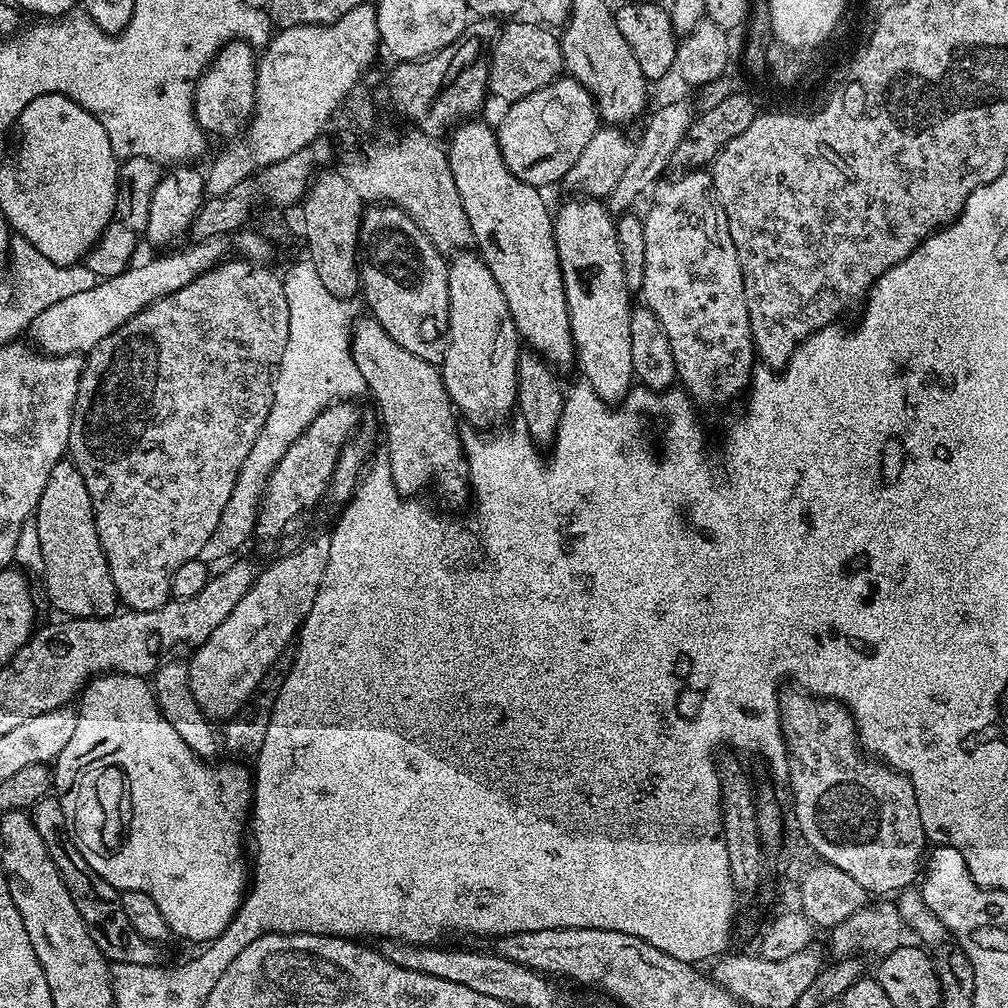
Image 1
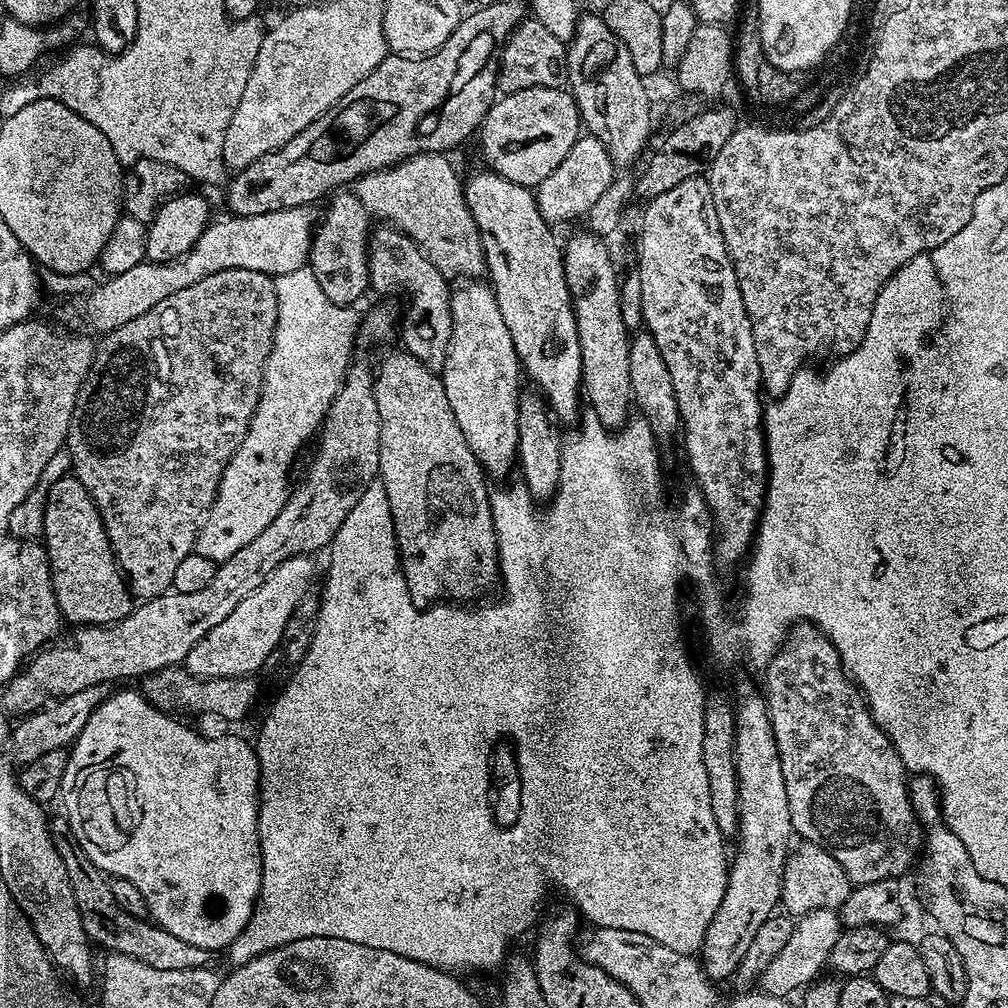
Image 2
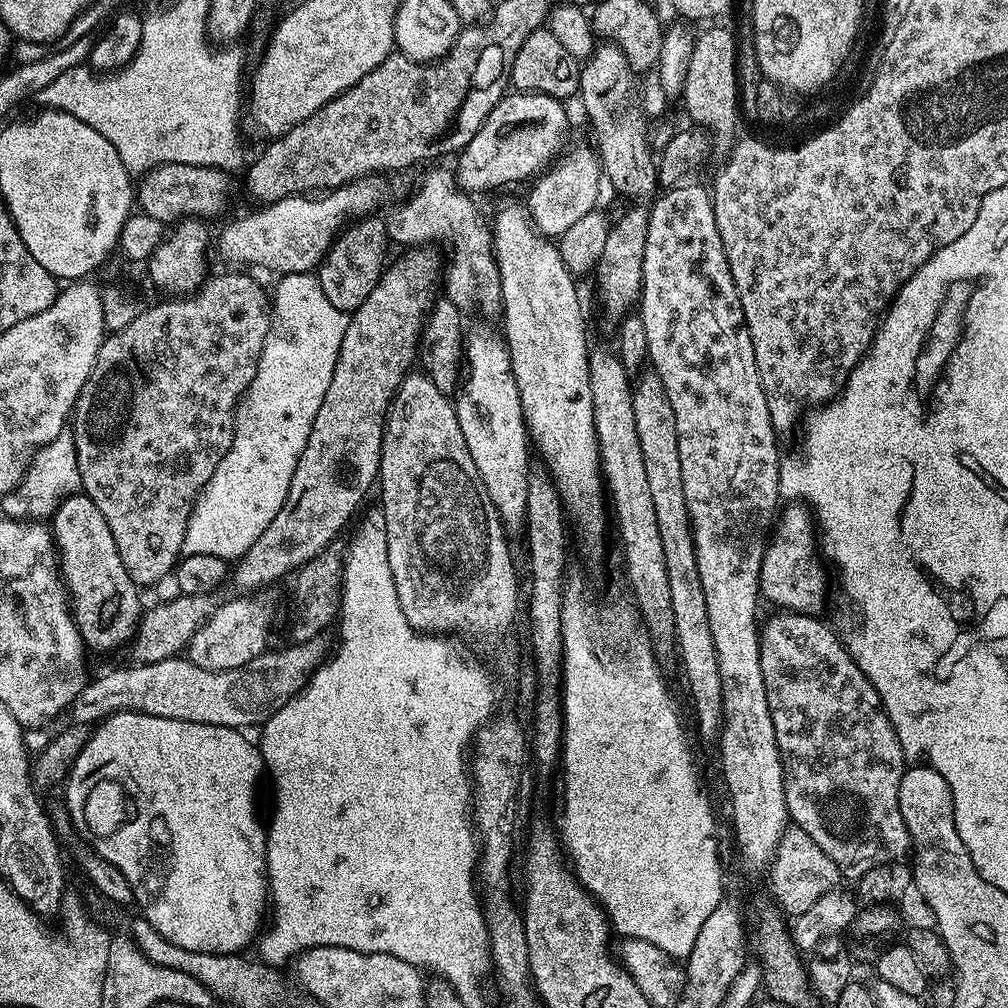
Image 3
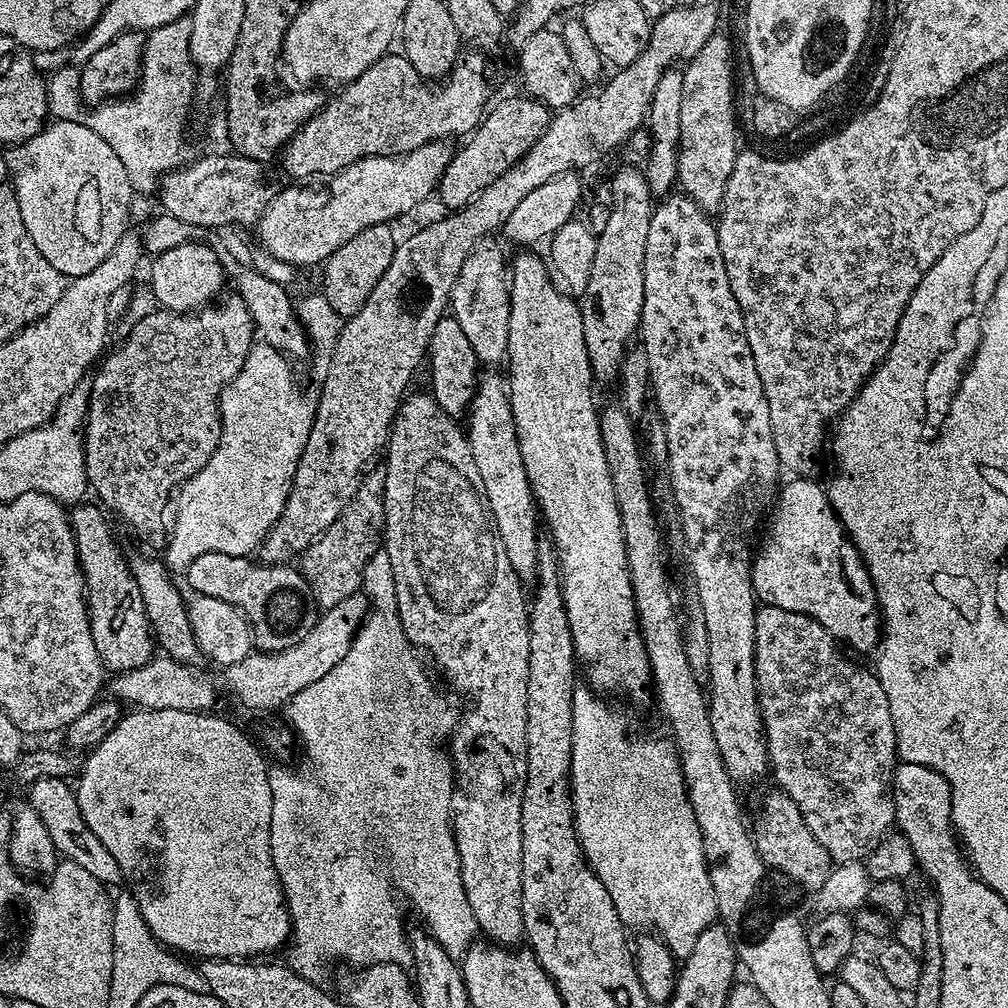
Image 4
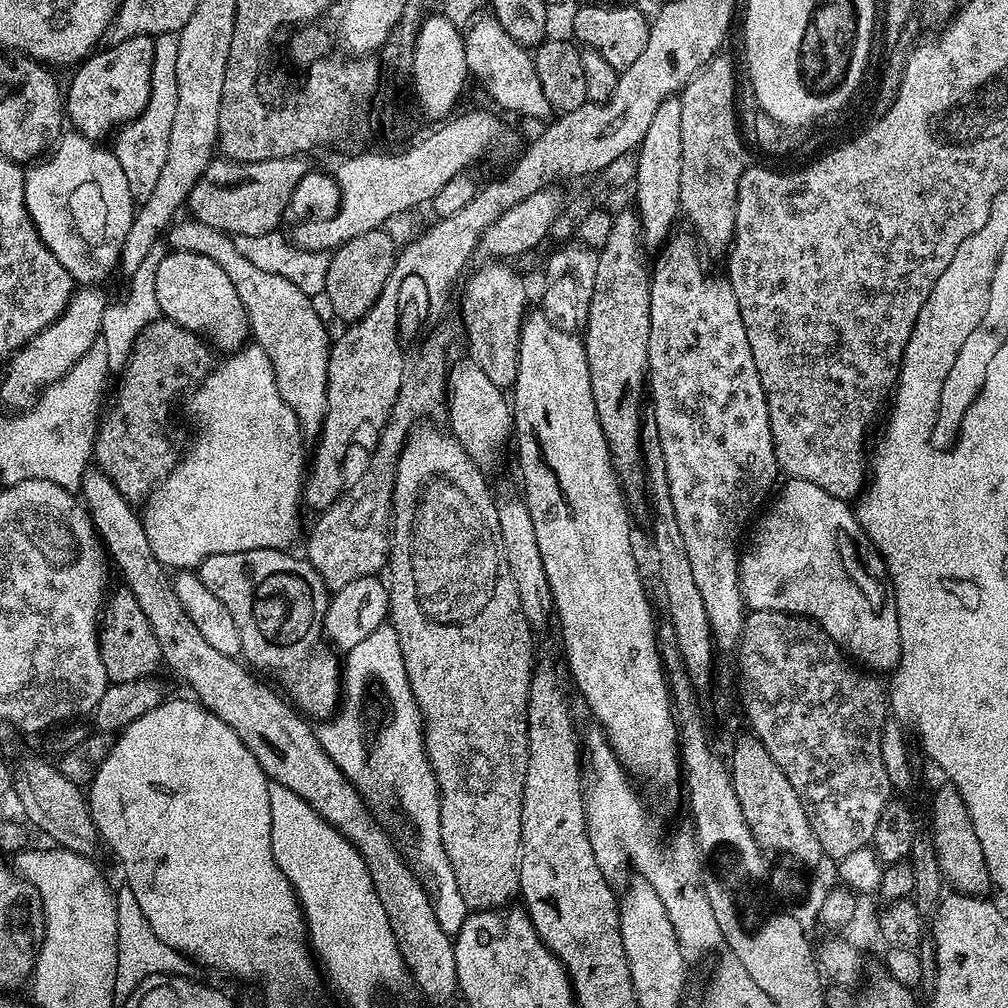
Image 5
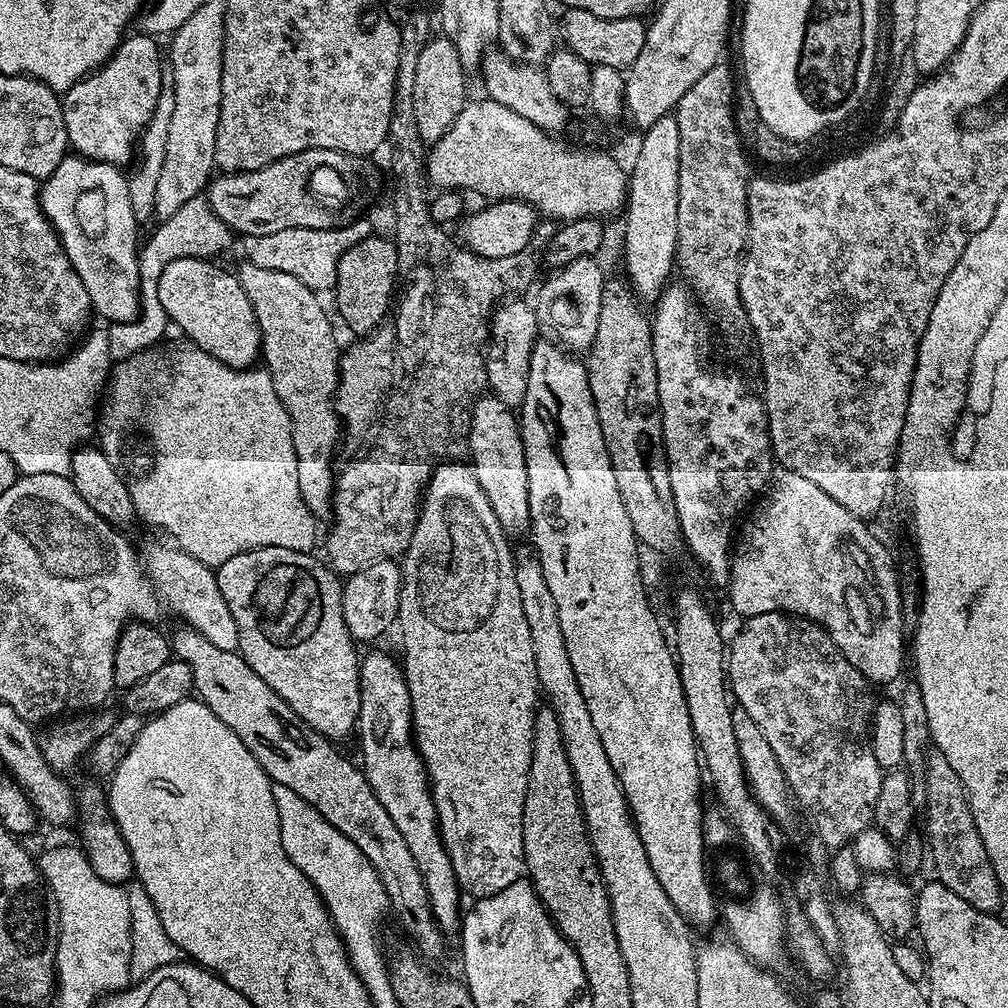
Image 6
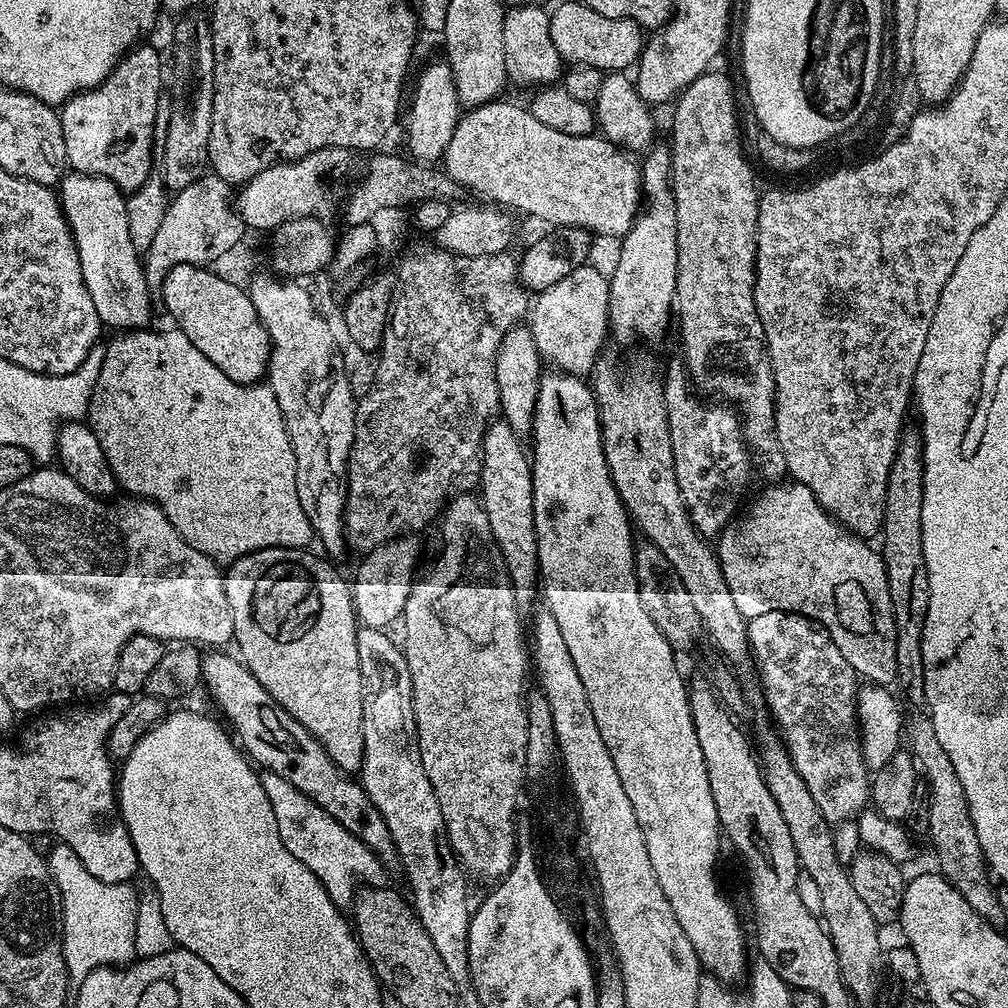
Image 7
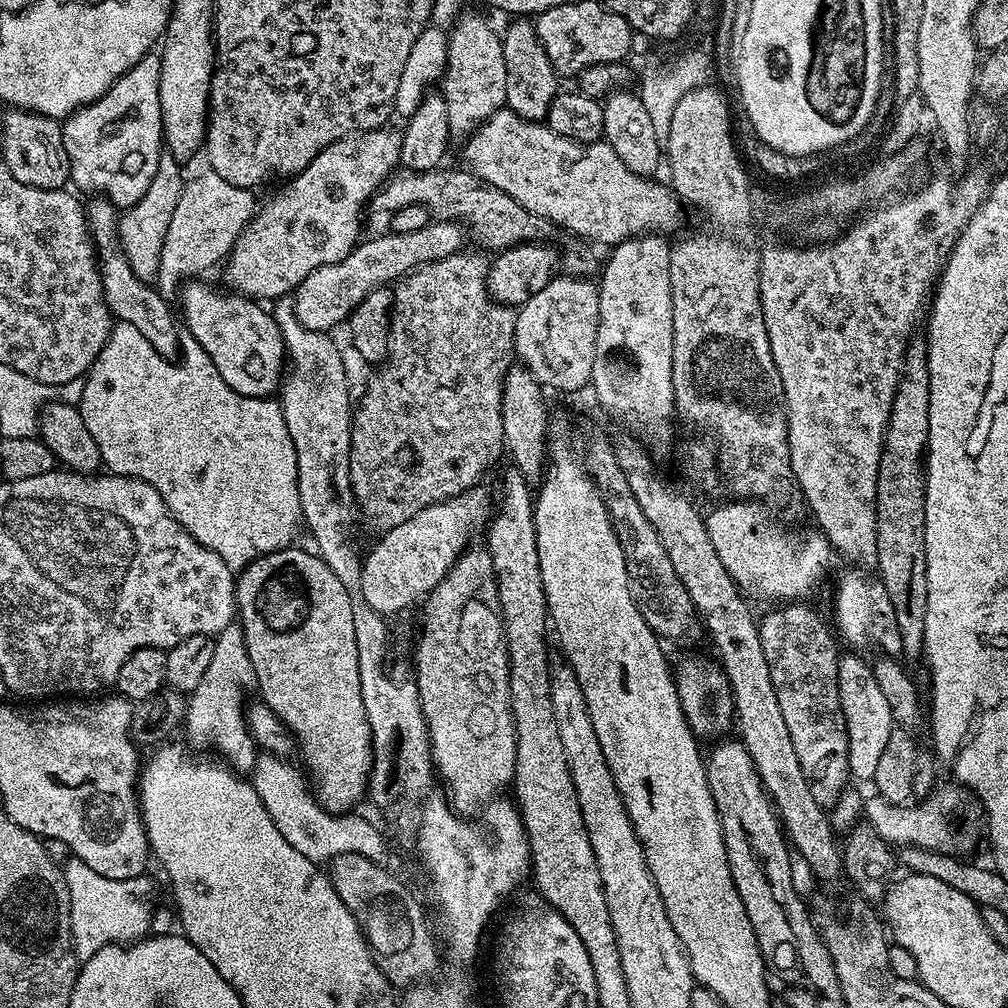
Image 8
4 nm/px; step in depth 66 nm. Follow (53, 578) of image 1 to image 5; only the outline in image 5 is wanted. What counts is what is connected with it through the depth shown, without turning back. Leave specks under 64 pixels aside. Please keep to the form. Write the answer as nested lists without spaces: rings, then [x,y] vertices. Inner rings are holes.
[[[123,586],[117,588],[116,593],[113,591],[107,597],[102,609],[102,623],[98,628],[102,664],[106,666],[108,679],[111,683],[121,684],[155,677],[156,671],[161,671],[162,668],[162,649],[158,646],[158,638],[154,638],[154,630],[150,630],[150,621],[146,618],[146,614],[142,614],[142,606],[138,606],[138,598],[134,598],[134,594],[128,588]]]

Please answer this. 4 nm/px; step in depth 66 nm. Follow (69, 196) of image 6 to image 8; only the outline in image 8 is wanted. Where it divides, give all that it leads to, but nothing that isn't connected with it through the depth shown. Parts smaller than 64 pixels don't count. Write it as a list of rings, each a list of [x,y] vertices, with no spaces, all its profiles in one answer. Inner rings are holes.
[[[96,198],[91,202],[93,204],[89,203],[86,208],[88,231],[92,234],[100,259],[100,281],[104,287],[106,306],[117,321],[125,320],[138,326],[138,334],[145,336],[146,342],[150,342],[150,346],[154,346],[154,350],[158,350],[160,356],[175,357],[175,352],[180,348],[180,336],[176,333],[176,320],[164,301],[167,299],[149,281],[138,278],[138,274],[130,270],[130,262],[126,262],[116,235],[117,208],[103,198]]]

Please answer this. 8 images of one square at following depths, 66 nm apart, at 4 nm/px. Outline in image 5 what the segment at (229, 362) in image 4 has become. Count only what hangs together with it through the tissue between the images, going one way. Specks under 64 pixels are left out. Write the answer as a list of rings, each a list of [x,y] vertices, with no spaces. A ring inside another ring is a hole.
[[[157,318],[142,330],[137,338],[128,363],[119,373],[120,385],[116,388],[112,408],[105,407],[99,417],[94,441],[95,467],[107,474],[110,482],[118,486],[118,494],[122,494],[133,506],[147,501],[176,468],[178,455],[176,456],[176,448],[168,437],[168,419],[172,416],[172,407],[175,406],[180,392],[187,393],[212,371],[214,367],[212,355],[214,355],[213,349],[209,347],[203,336],[178,326],[173,320]]]

